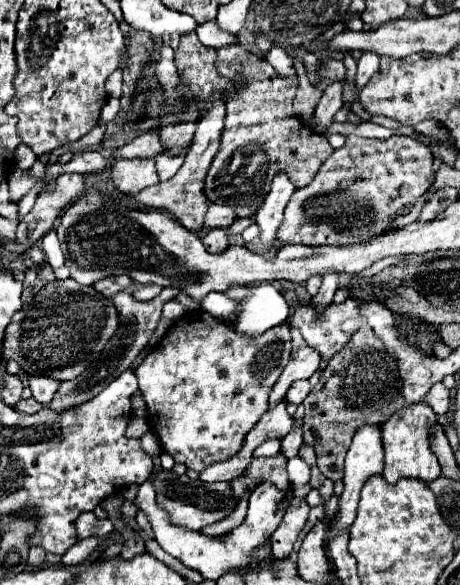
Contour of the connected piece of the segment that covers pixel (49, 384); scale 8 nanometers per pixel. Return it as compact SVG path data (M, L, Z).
M29 376L29 388L33 392L33 398L41 404L47 404L51 402L53 394L57 392L57 386L59 382L53 380L53 378L47 378L47 376Z

